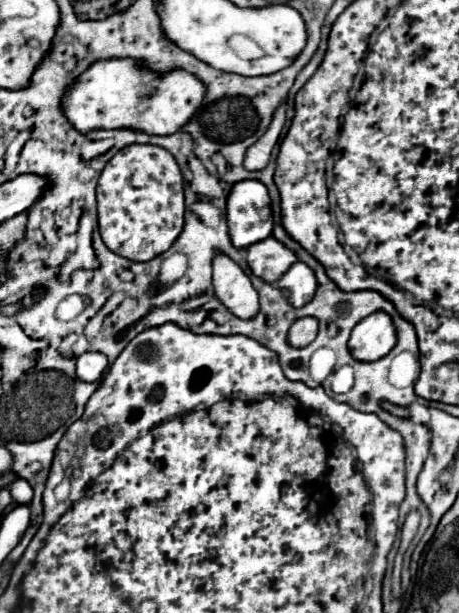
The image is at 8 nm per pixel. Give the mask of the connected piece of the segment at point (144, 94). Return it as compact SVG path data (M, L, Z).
M101 59L95 61L87 71L83 71L63 93L61 107L73 129L79 133L89 133L95 129L133 129L147 135L173 135L177 133L201 107L205 95L205 83L183 69L171 69L165 73L155 73L147 69L139 59Z

